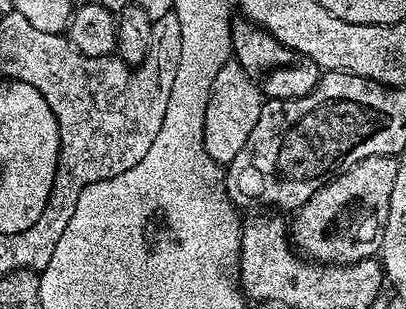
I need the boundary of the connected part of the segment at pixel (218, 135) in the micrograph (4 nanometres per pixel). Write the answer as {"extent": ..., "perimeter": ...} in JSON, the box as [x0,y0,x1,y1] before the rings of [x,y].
{"extent":[204,57,265,167],"perimeter":[[[231,57],[220,67],[212,87],[209,88],[208,106],[204,117],[204,147],[214,162],[226,167],[240,153],[248,135],[260,119],[260,111],[265,105],[262,90]]]}

